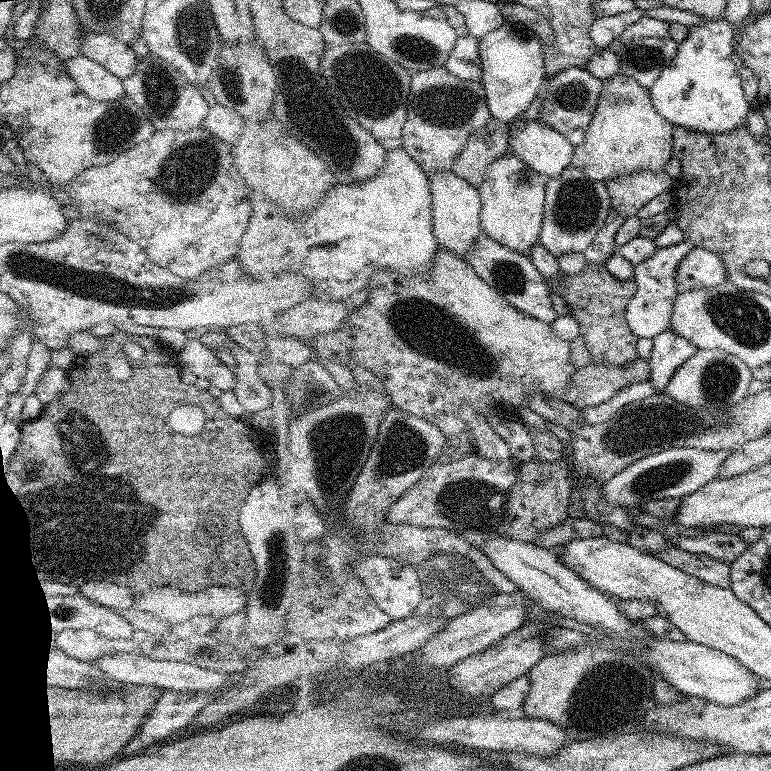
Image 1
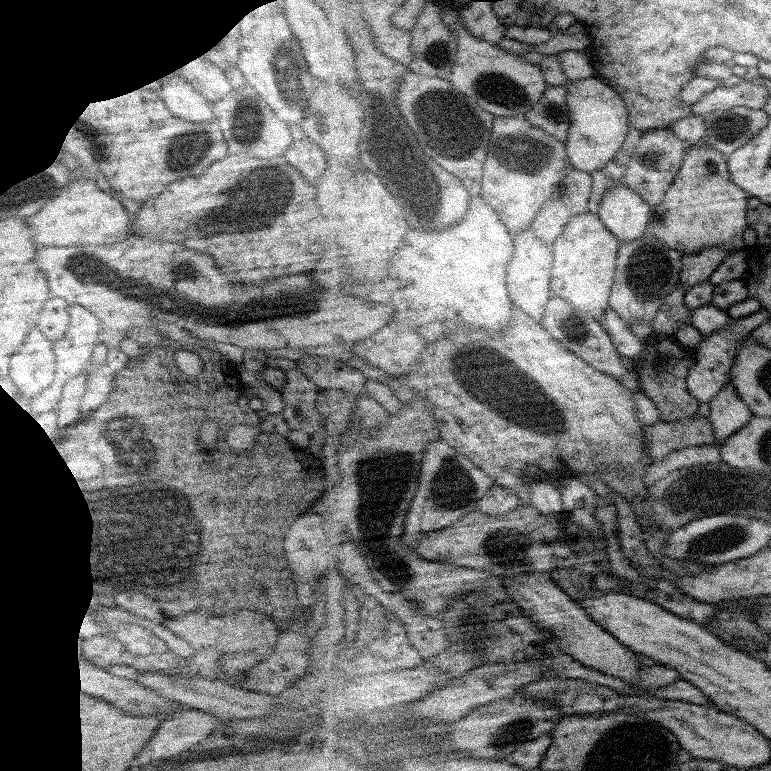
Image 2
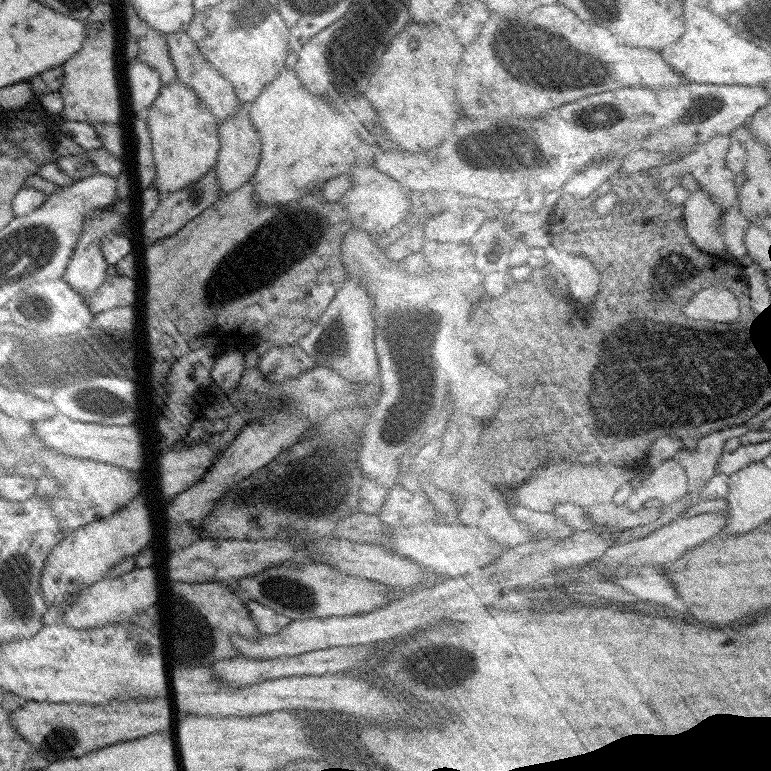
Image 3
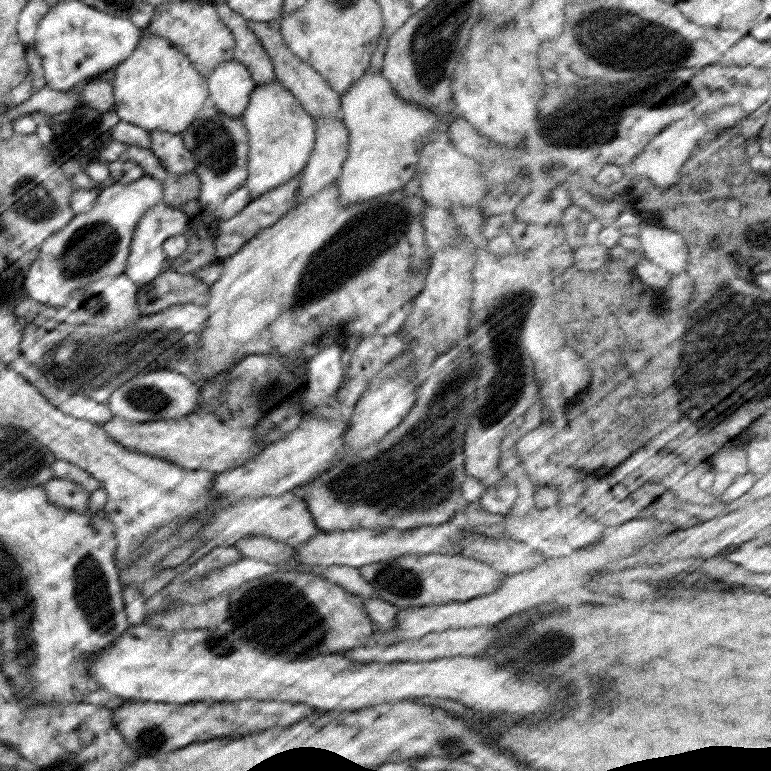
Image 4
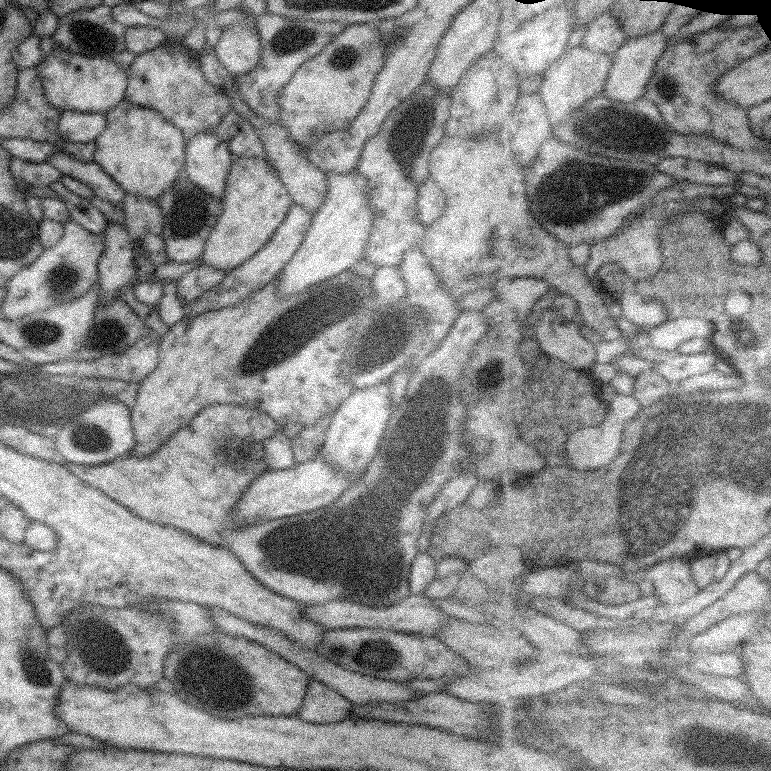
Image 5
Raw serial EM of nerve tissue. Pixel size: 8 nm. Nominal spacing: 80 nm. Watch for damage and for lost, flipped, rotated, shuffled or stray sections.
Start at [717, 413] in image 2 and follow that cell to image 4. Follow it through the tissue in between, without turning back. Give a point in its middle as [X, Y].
[145, 261]

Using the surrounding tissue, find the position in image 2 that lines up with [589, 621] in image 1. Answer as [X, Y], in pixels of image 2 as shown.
[620, 680]

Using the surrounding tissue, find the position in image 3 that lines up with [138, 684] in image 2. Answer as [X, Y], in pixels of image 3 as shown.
[666, 527]

